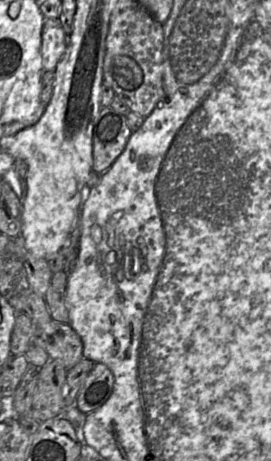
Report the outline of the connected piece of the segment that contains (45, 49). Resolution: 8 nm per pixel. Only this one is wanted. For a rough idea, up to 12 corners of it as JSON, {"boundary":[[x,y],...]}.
{"boundary":[[44,19],[43,71],[55,71],[68,47],[58,19]]}

